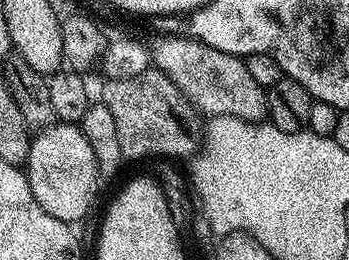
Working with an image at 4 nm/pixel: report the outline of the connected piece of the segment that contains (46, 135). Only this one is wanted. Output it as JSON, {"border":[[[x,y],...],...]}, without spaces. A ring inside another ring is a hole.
{"border":[[[53,123],[48,126],[47,129],[39,130],[32,138],[32,146],[30,147],[30,155],[28,156],[28,164],[26,166],[26,174],[28,178],[28,187],[30,193],[37,199],[39,206],[43,211],[46,211],[46,215],[54,215],[54,219],[59,221],[66,221],[69,223],[77,223],[92,209],[92,204],[96,201],[96,181],[100,177],[100,172],[96,166],[96,160],[94,159],[94,150],[90,148],[90,143],[86,143],[86,135],[82,135],[79,124],[76,123]]]}

